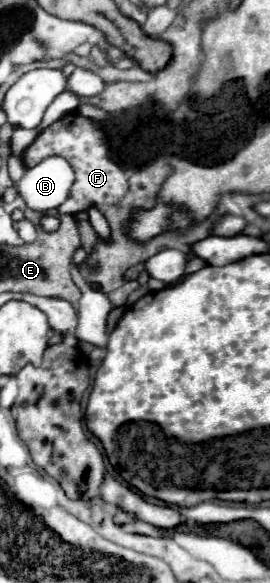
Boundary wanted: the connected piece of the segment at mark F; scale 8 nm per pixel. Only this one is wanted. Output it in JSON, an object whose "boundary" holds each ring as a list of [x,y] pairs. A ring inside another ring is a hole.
{"boundary":[[[74,113],[62,117],[60,121],[52,123],[48,129],[44,129],[36,137],[36,141],[24,151],[22,159],[28,167],[34,167],[36,163],[40,163],[40,159],[46,159],[50,155],[64,157],[76,173],[76,181],[70,189],[68,199],[58,207],[60,213],[74,215],[74,213],[86,211],[90,207],[100,209],[104,205],[116,205],[128,193],[128,179],[126,179],[124,171],[114,161],[110,161],[110,153],[108,153],[108,145],[104,141],[104,133],[90,119],[78,117]]]}

